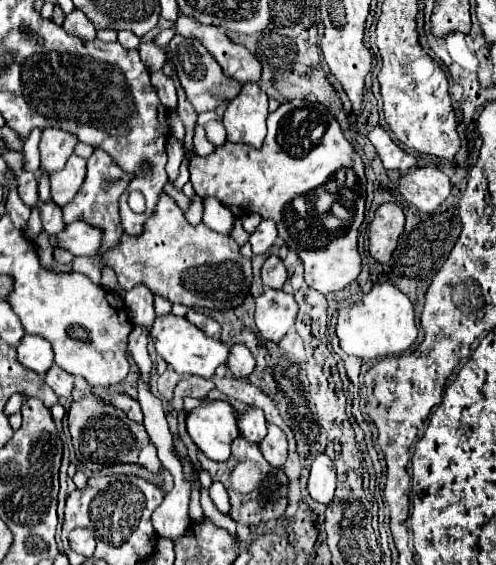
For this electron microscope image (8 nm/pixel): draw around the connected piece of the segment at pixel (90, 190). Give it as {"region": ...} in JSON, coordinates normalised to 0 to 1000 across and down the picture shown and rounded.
{"region":[[[190,265],[190,273],[177,280],[177,308],[173,308],[173,319],[169,319],[165,333],[157,336],[149,354],[125,368],[133,396],[141,396],[149,389],[169,389],[169,393],[202,400],[210,407],[206,435],[198,444],[202,451],[234,435],[238,421],[246,414],[242,382],[238,382],[238,350],[242,350],[242,340],[250,340],[262,315],[266,315],[266,308],[254,312],[210,265]]]}

